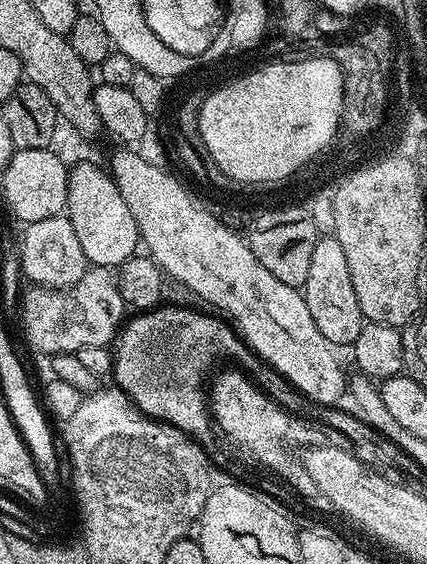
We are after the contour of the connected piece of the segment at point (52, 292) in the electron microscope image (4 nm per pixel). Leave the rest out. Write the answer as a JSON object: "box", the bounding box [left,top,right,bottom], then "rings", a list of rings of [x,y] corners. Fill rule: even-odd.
{"box":[20,266,128,357],"rings":[[[91,266],[71,287],[35,287],[34,293],[25,290],[20,295],[22,305],[22,331],[26,334],[26,343],[34,351],[53,357],[56,355],[72,355],[84,345],[100,345],[110,347],[113,344],[127,314],[128,308],[120,297],[120,289],[115,272],[109,267]]]}

